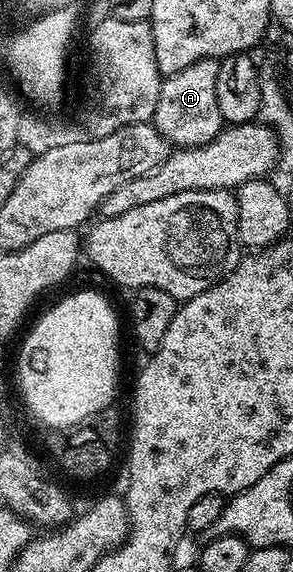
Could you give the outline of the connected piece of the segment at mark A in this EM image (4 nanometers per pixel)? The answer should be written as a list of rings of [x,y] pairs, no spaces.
[[[200,59],[195,61],[195,65],[187,65],[179,73],[168,76],[162,82],[159,93],[159,105],[155,105],[155,113],[152,117],[152,124],[159,129],[159,133],[164,139],[168,139],[170,144],[177,147],[198,147],[207,145],[221,132],[223,120],[219,113],[219,97],[215,97],[215,81],[219,81],[219,62],[216,59]]]

